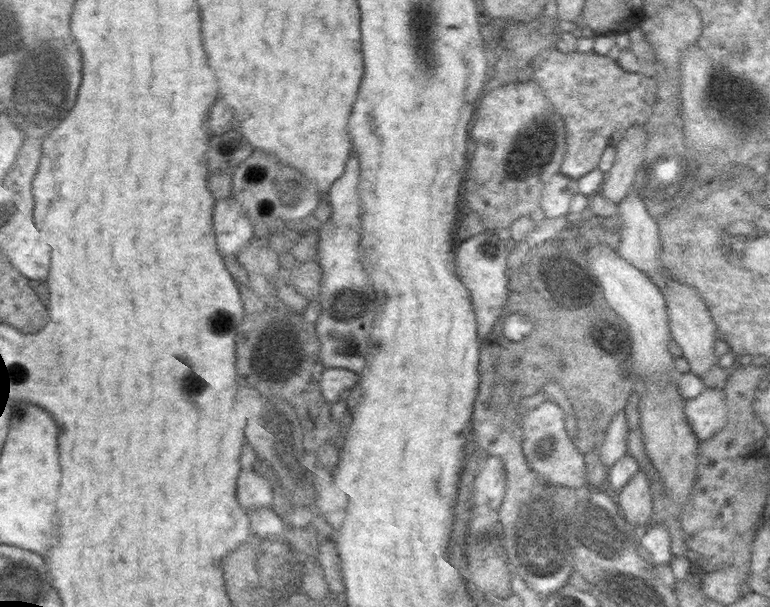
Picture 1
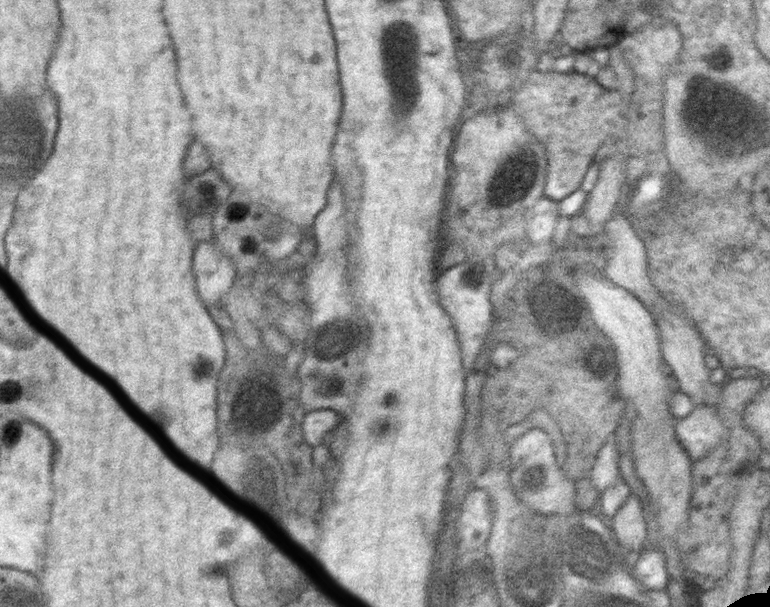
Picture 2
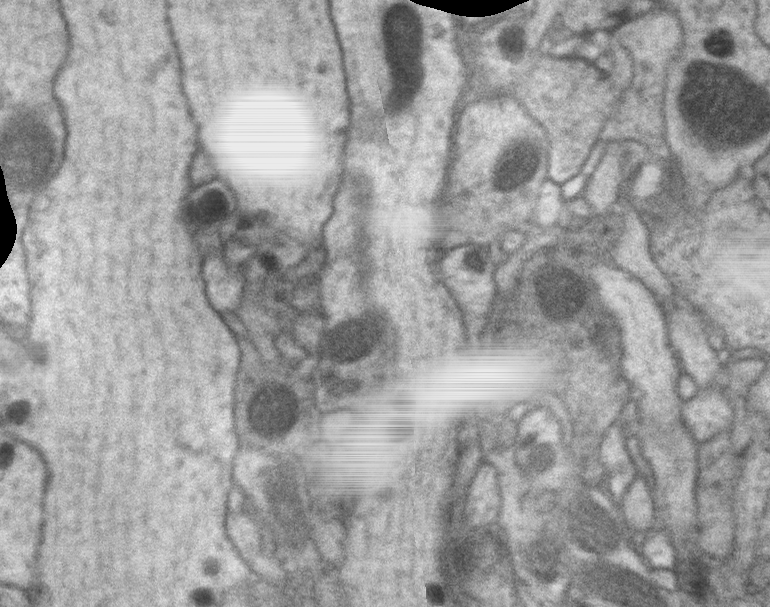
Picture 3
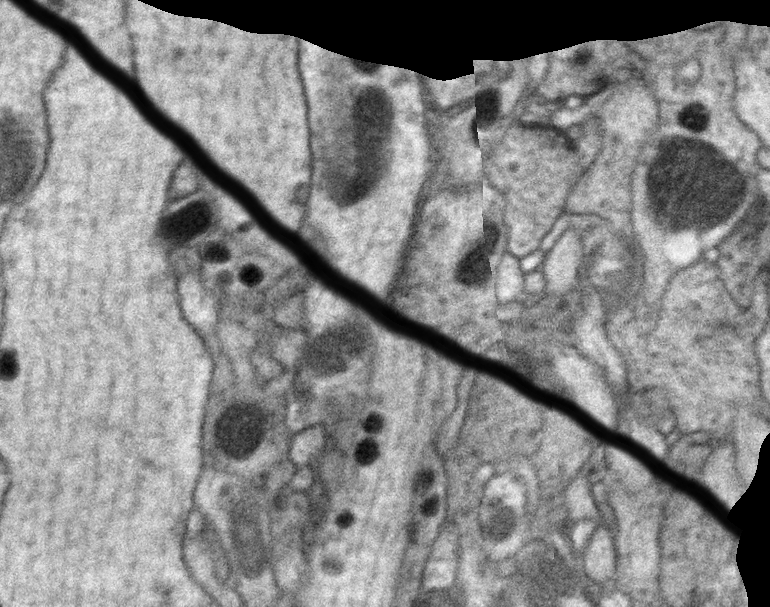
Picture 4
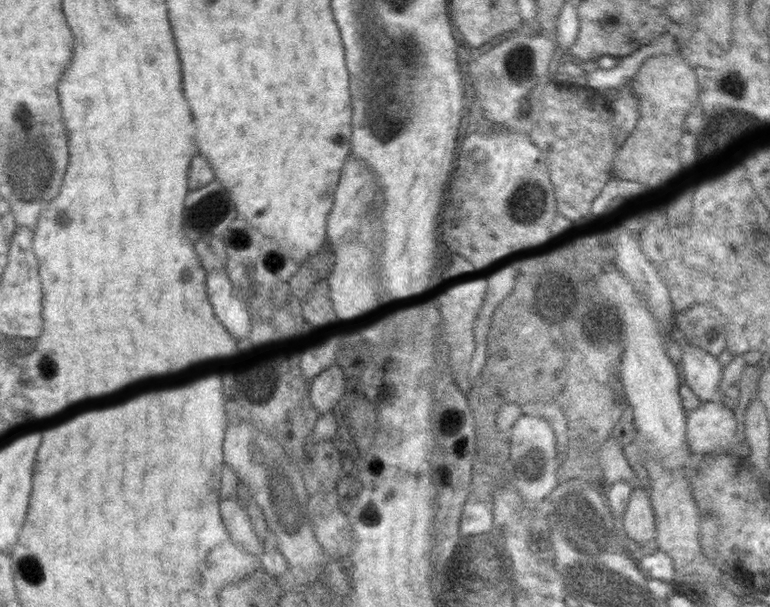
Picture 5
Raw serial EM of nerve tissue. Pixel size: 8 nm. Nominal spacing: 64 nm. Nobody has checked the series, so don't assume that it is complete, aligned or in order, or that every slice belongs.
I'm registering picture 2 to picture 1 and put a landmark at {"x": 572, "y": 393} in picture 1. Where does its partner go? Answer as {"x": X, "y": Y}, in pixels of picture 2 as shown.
{"x": 561, "y": 418}

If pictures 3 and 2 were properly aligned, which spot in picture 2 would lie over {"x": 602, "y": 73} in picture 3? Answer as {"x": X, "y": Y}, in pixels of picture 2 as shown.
{"x": 601, "y": 88}

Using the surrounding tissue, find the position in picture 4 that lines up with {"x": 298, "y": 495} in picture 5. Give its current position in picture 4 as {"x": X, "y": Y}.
{"x": 262, "y": 541}

